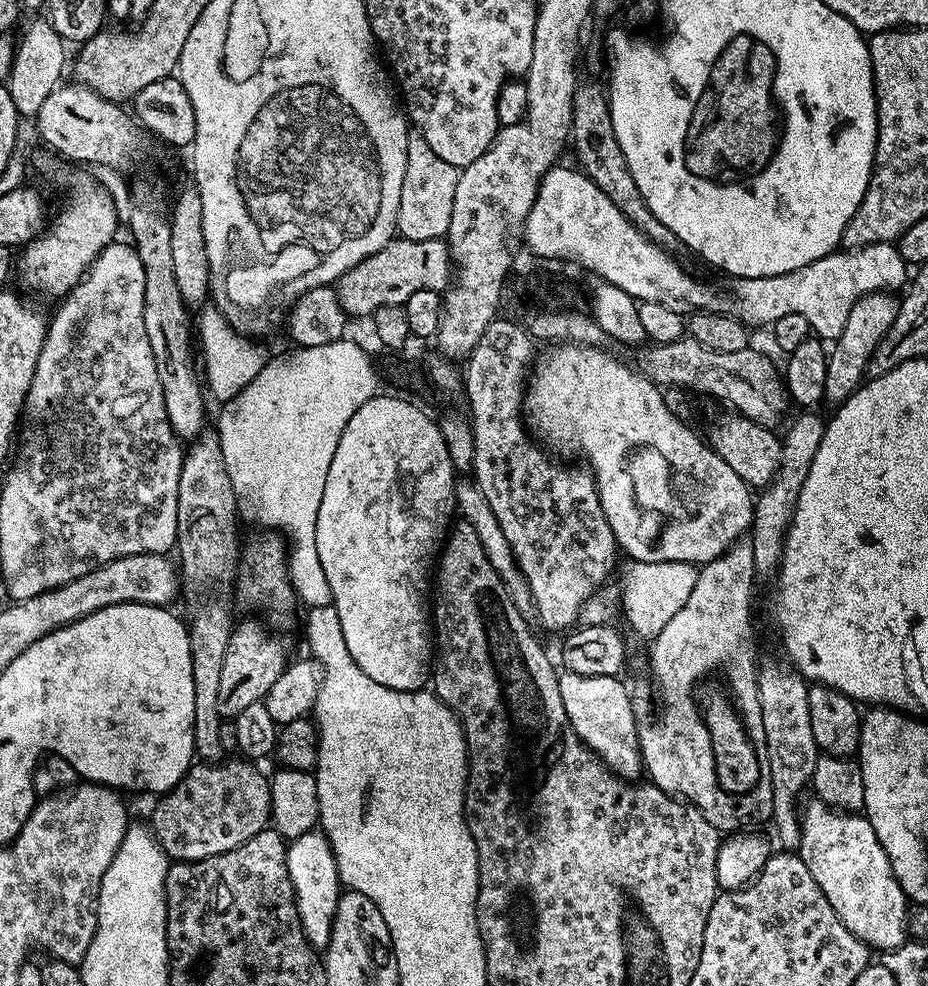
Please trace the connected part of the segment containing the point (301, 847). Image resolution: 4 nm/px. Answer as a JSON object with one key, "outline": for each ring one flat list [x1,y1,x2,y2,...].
{"outline":[[313,830,291,841,286,848,286,866,296,895,296,909,300,915,302,930,313,948,323,950,328,946,334,910,342,891,332,847,323,831]]}

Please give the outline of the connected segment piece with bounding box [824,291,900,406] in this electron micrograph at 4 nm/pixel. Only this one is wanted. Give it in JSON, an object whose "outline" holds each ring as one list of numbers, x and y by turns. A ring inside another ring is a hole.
{"outline":[[891,291,871,292,856,302,850,310,850,318,846,318,846,326,842,328,842,334,830,348,828,369,826,370,826,390,824,391,825,401,833,400,833,405,839,406,844,401,849,400,859,390,861,384,865,383,868,363,874,354,874,350,878,350,882,338,886,338,886,334,894,326,894,318,898,318,900,300,892,296,895,295]]}

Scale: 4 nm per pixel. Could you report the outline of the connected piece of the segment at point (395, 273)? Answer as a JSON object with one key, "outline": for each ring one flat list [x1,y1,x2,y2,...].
{"outline":[[394,238,378,254,367,256,358,266,346,270,334,287,338,302,348,318,371,317,378,306,404,304,417,290,443,293,450,284,450,253,447,239,405,240]]}

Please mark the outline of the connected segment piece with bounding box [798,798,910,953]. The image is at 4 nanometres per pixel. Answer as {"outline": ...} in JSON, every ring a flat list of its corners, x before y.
{"outline":[[812,798,808,805,803,805,800,821,800,847,798,855,806,862,806,870,814,882,818,882,818,890,826,894,826,902,834,906,834,914,869,949,880,948,881,953,892,952,906,942,908,931,908,913,910,901,905,896,898,878,894,878,894,870,890,866,890,858,886,858,886,850,882,850,882,842,878,842,878,834,874,834,874,826,870,826,867,816,851,812,838,812,829,804]]}

